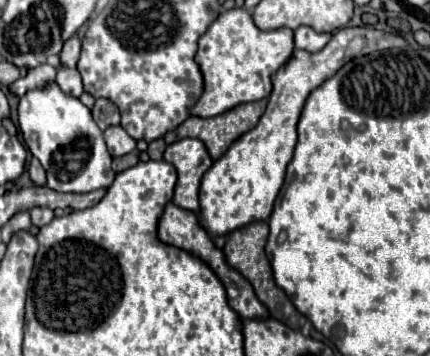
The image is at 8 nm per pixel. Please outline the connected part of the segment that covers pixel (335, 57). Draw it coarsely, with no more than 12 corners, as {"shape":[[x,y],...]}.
{"shape":[[340,28],[320,52],[294,50],[260,122],[200,184],[210,236],[268,220],[308,94],[400,34]]}

